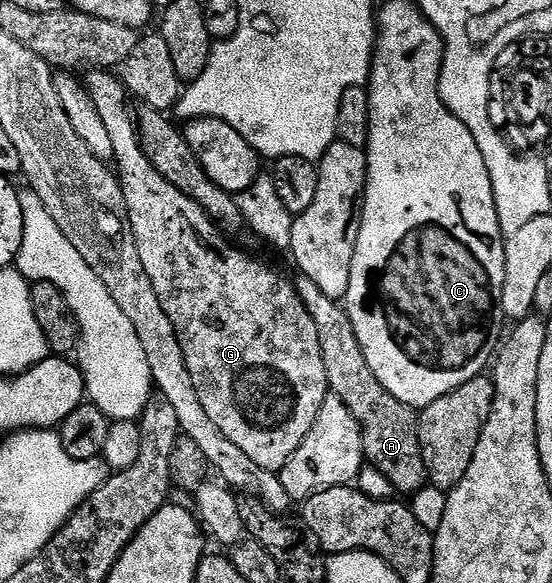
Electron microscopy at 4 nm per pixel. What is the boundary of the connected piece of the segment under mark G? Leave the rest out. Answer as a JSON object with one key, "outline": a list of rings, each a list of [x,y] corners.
{"outline":[[[90,69],[85,74],[86,91],[96,105],[96,113],[100,113],[100,121],[108,125],[114,150],[112,163],[124,193],[124,205],[136,237],[140,262],[144,265],[144,273],[148,273],[148,281],[152,281],[152,289],[156,289],[156,297],[160,297],[164,313],[168,313],[168,321],[172,321],[172,329],[176,329],[188,373],[192,373],[192,382],[200,396],[200,405],[204,405],[216,429],[251,461],[256,461],[260,469],[281,472],[296,449],[300,449],[304,437],[308,437],[308,429],[312,429],[312,421],[316,421],[316,413],[320,413],[320,405],[324,405],[324,397],[330,391],[316,321],[308,317],[308,309],[304,309],[304,301],[300,301],[289,278],[286,280],[280,272],[233,247],[230,244],[233,242],[222,234],[196,201],[160,177],[138,140],[138,124],[132,107],[130,111],[126,104],[128,92],[121,78],[106,69]]]}

